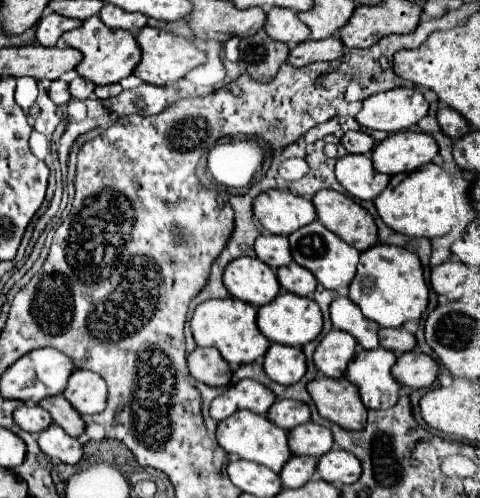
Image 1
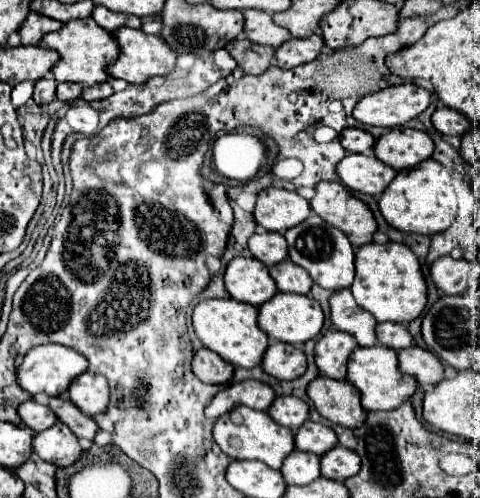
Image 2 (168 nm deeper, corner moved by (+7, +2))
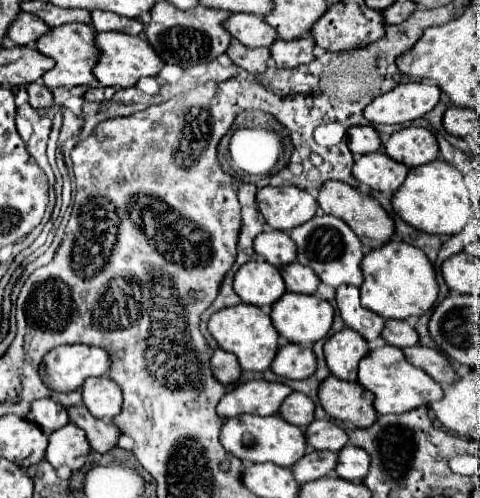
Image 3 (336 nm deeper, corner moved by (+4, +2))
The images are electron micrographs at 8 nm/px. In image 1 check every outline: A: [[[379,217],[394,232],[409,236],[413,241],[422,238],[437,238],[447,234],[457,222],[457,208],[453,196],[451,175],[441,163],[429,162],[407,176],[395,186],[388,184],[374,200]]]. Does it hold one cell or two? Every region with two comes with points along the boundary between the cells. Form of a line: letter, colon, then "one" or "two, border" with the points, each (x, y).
A: one

